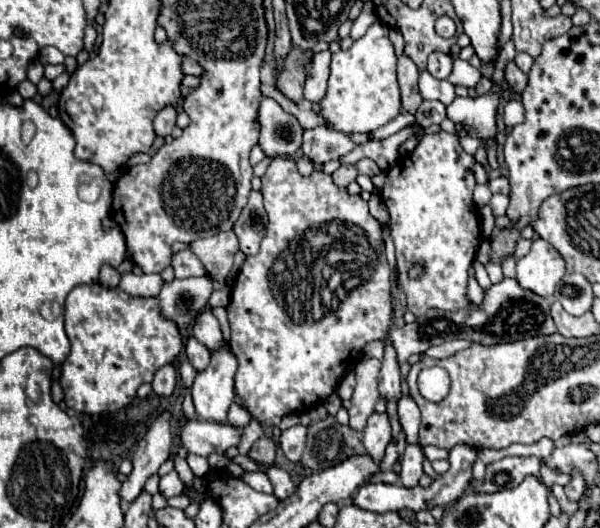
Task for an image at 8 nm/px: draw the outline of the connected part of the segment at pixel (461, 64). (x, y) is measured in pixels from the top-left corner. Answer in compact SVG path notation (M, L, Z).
M455 59L453 71L451 71L451 75L447 79L453 85L461 85L461 87L471 89L471 87L475 87L481 81L481 73L479 73L479 69L475 69L473 65L469 65L469 61Z

